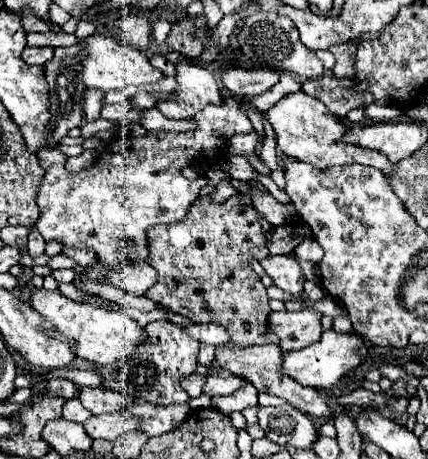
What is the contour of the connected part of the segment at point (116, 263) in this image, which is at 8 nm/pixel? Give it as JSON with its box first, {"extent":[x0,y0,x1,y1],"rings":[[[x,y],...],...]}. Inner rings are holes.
{"extent":[35,92,253,296],"rings":[[[231,92],[223,94],[221,104],[205,106],[191,120],[197,124],[195,130],[163,130],[129,138],[129,146],[123,150],[101,152],[93,166],[79,174],[67,174],[67,156],[57,148],[39,150],[37,158],[45,176],[37,196],[41,216],[35,228],[45,240],[61,240],[67,248],[93,248],[97,258],[111,266],[109,280],[113,286],[119,286],[123,266],[141,266],[141,290],[137,288],[131,294],[143,296],[145,290],[157,282],[155,270],[143,262],[147,258],[147,226],[183,220],[197,198],[197,190],[189,190],[189,182],[183,178],[181,170],[189,168],[191,160],[218,161],[215,157],[221,155],[221,146],[233,134],[249,134],[253,130],[251,120],[241,112],[241,104]]]}

